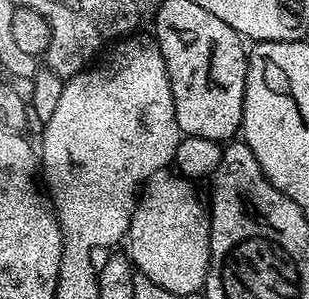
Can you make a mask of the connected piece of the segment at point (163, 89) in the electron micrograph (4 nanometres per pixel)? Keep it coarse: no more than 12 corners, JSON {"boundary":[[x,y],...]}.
{"boundary":[[157,45],[63,85],[40,166],[61,226],[129,231],[180,131]]}

